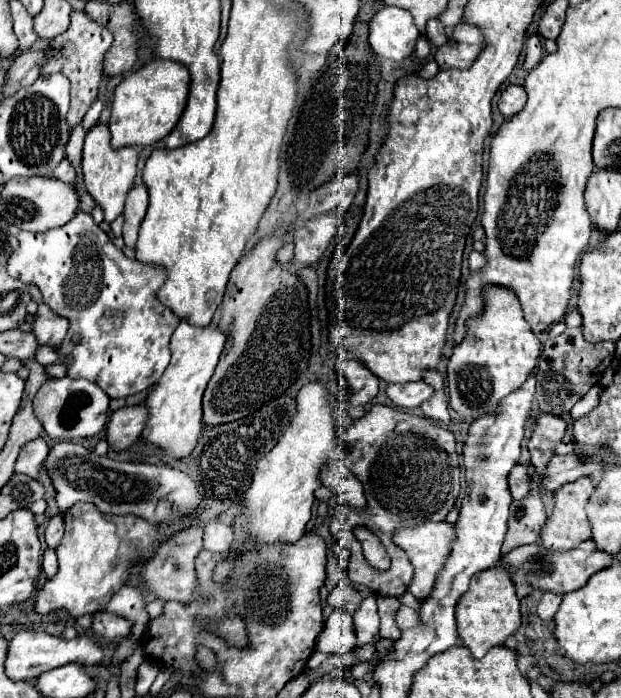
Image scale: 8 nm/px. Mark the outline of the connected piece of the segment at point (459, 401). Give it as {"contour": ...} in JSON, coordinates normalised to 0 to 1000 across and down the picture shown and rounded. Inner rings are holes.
{"contour":[[[804,410],[781,413],[781,441],[775,453],[755,458],[749,487],[729,499],[720,519],[723,582],[749,602],[768,602],[781,590],[794,590],[810,567],[833,559],[858,533],[868,516],[871,493],[842,456],[833,424]]]}

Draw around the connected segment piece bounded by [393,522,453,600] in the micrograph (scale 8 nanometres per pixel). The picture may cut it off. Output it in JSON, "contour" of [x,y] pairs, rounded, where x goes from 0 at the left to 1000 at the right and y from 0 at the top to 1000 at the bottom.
{"contour":[[[691,748],[671,756],[639,756],[639,762],[633,762],[633,777],[652,788],[652,794],[659,797],[659,805],[665,808],[665,831],[659,837],[659,848],[671,854],[671,860],[688,857],[691,848],[697,845],[704,819],[717,808],[726,774],[729,774],[729,754],[717,748],[704,748],[704,751]]]}

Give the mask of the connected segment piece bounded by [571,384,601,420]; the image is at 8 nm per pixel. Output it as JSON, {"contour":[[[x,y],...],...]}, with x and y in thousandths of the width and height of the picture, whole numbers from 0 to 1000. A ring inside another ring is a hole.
{"contour":[[[955,553],[923,585],[919,585],[919,599],[923,602],[929,602],[929,599],[936,599],[936,596],[942,596],[945,590],[952,590],[955,587],[955,582],[965,576],[965,564],[968,564],[968,553]]]}

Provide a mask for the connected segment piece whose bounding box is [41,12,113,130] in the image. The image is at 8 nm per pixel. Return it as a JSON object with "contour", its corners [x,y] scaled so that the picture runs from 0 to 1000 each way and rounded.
{"contour":[[[118,17],[108,46],[85,54],[79,69],[69,72],[76,89],[66,95],[66,106],[98,103],[114,115],[114,155],[108,163],[111,186],[118,186],[121,181],[130,178],[134,166],[140,163],[140,158],[147,155],[147,149],[156,140],[159,123],[166,117],[166,97],[163,97],[166,80],[176,72],[179,60],[182,60],[182,49],[169,37],[150,32],[137,17]]]}

